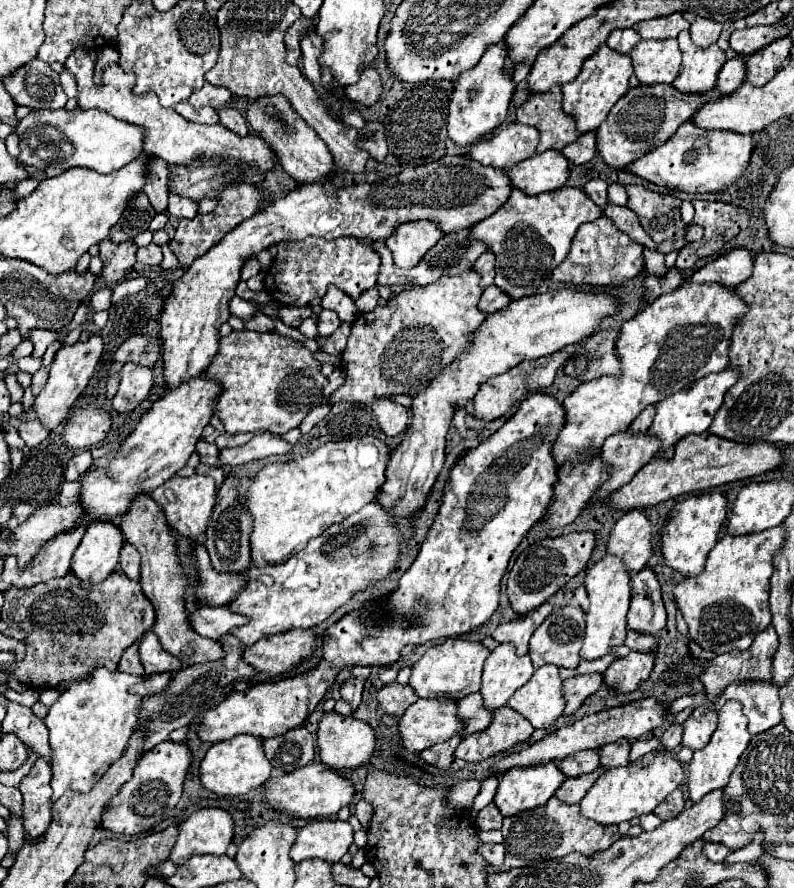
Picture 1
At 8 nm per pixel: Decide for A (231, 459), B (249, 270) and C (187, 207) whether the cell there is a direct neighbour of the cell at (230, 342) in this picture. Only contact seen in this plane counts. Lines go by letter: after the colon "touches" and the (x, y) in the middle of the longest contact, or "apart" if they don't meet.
A: touches (269, 432)
B: apart
C: apart

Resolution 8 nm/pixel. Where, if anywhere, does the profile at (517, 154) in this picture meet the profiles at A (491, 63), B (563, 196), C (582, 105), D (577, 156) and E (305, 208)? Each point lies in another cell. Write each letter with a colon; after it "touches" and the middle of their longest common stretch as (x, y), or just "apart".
A: touches (484, 137)
B: apart
C: apart
D: apart
E: touches (484, 165)

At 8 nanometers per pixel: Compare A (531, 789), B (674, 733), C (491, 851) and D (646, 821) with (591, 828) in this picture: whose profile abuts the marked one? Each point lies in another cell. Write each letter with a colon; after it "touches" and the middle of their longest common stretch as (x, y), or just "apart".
A: touches (530, 809)
B: apart
C: touches (504, 856)
D: apart

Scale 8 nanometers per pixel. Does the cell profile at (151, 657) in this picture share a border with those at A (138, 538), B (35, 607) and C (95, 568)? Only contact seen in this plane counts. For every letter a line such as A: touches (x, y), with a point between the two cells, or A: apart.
A: touches (165, 649)
B: touches (143, 634)
C: apart

